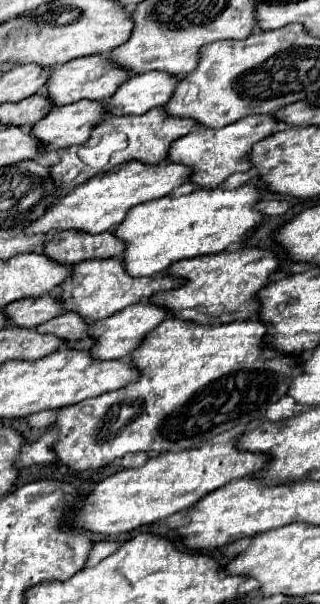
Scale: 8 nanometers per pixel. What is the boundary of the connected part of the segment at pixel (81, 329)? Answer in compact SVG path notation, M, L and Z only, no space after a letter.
M65 312L59 318L53 318L41 326L37 326L39 332L65 338L69 348L91 350L93 340L91 340L91 336L87 336L87 328L89 328L89 322L75 312Z

